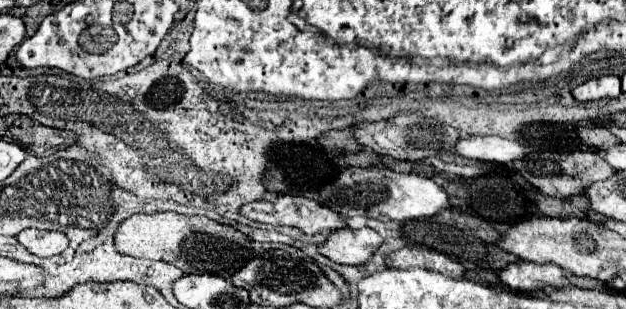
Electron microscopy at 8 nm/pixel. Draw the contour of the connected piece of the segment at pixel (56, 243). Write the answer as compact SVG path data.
M25 229L17 235L17 241L33 255L53 257L67 249L69 239L59 231L41 231L41 229Z

